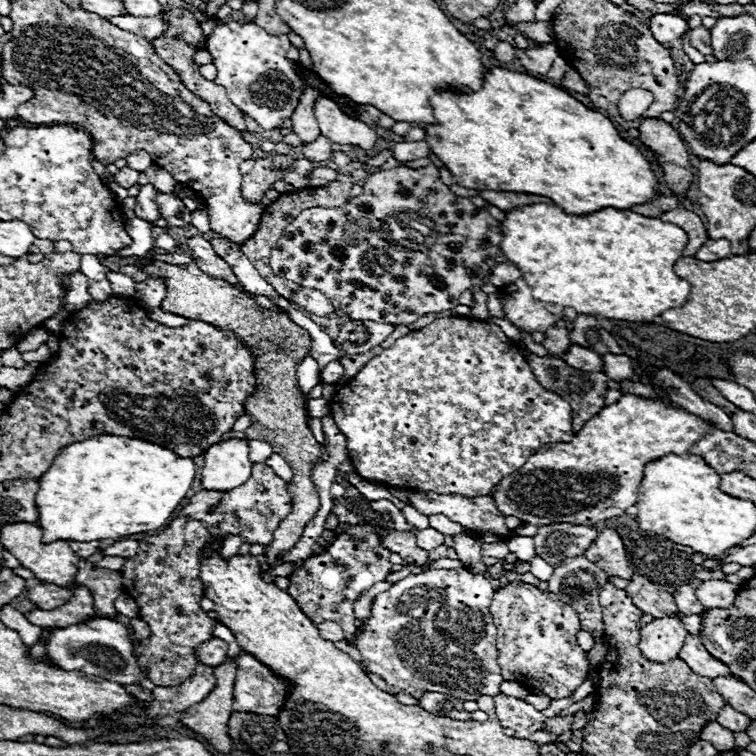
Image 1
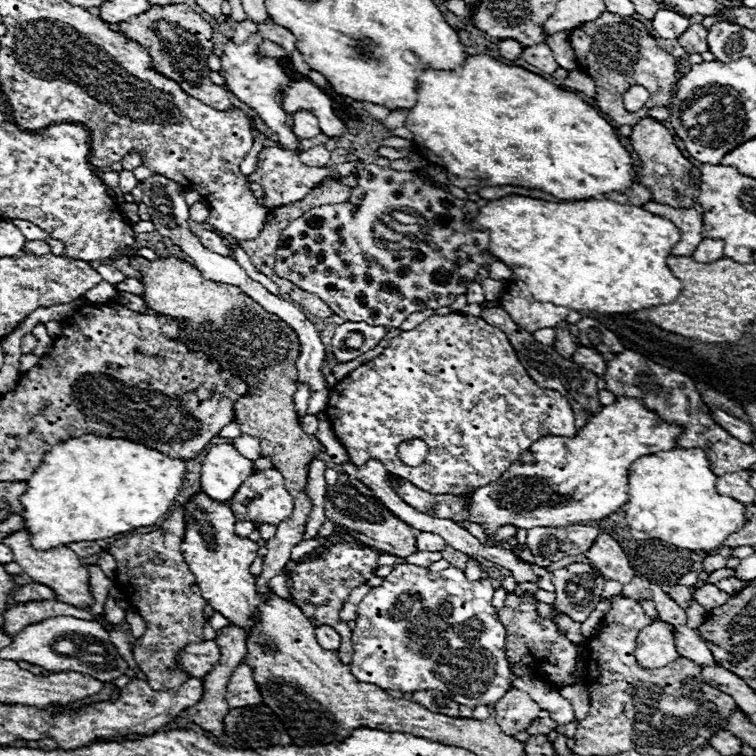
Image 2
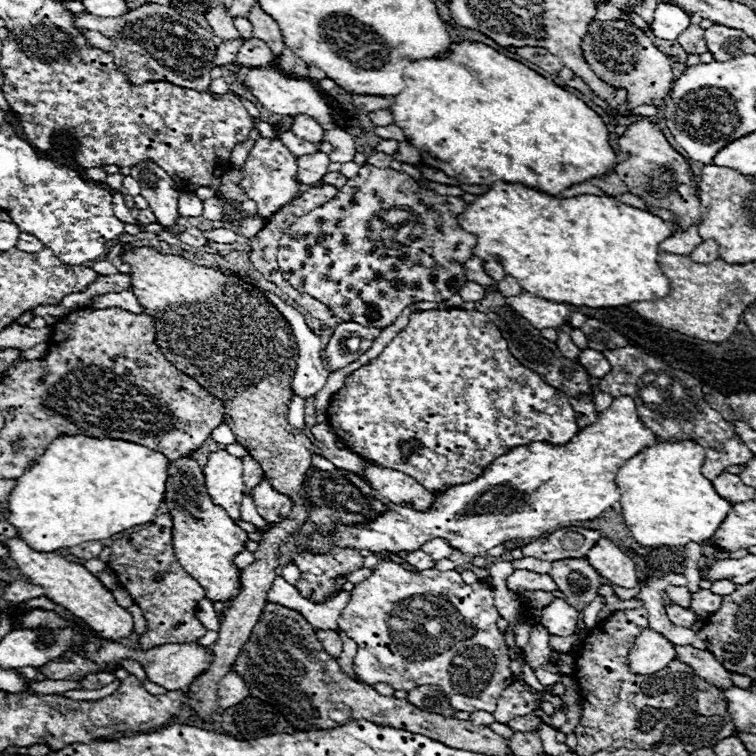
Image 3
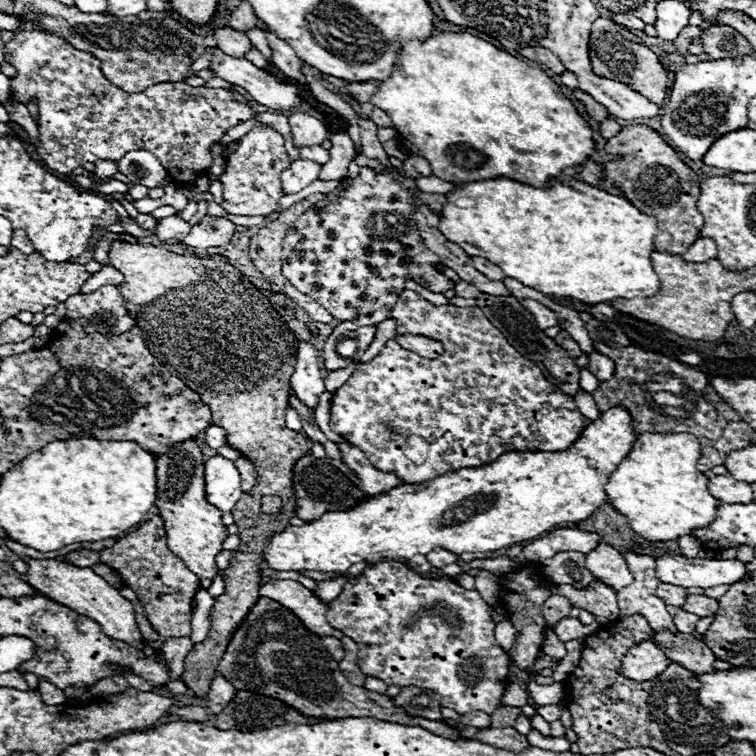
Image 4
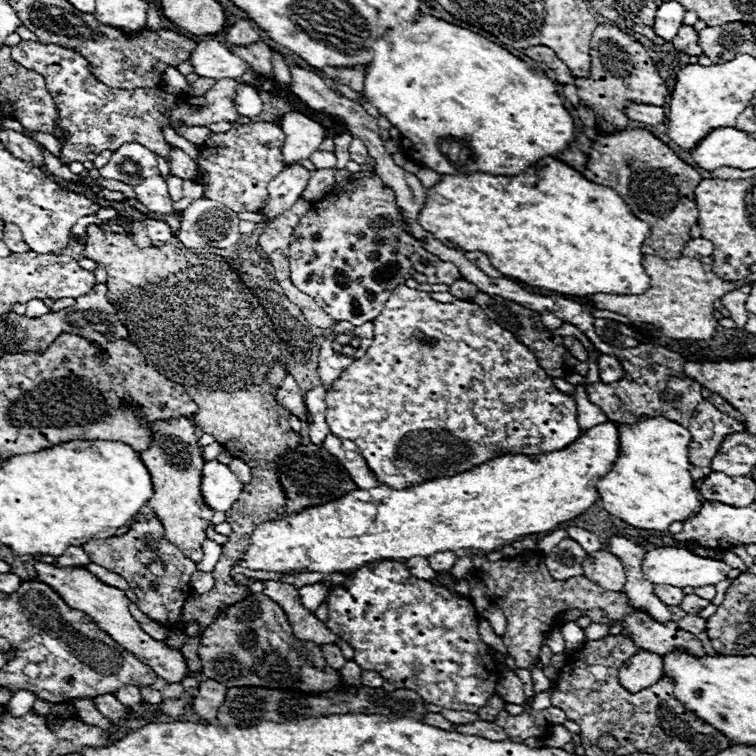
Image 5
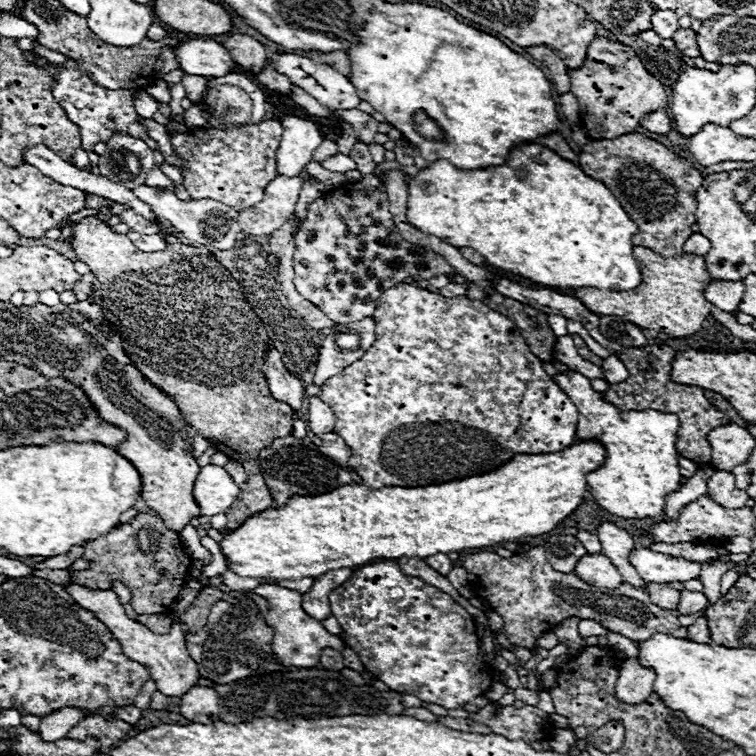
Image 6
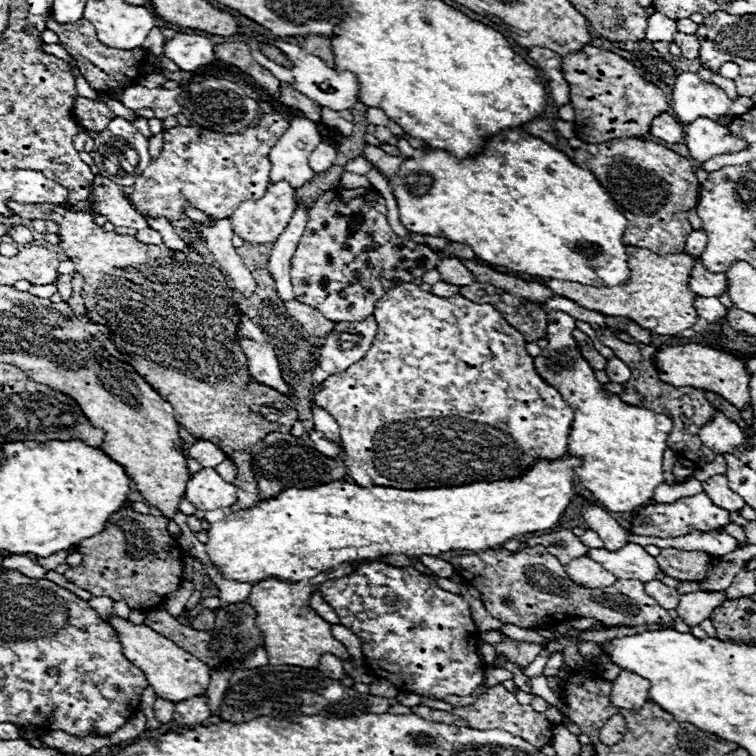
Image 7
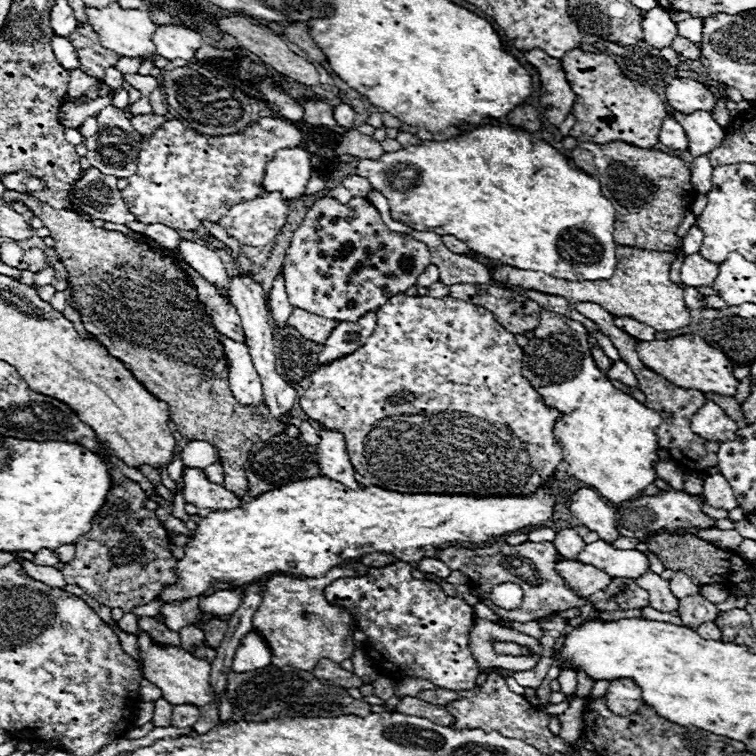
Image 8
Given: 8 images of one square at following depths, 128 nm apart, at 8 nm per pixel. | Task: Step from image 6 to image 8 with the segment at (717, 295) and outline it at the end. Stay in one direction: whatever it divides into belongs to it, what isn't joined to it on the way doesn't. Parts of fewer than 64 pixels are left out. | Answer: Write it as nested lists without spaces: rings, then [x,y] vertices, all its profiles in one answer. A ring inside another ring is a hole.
[[[698,252],[684,258],[682,264],[682,282],[684,286],[712,286],[718,276],[718,264],[702,258]]]

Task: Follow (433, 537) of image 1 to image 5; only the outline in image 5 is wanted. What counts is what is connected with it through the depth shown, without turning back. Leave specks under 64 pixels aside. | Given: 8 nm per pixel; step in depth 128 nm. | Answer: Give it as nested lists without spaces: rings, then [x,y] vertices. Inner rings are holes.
[[[436,552],[434,556],[428,558],[428,562],[436,572],[448,572],[454,566],[456,556],[452,552]]]

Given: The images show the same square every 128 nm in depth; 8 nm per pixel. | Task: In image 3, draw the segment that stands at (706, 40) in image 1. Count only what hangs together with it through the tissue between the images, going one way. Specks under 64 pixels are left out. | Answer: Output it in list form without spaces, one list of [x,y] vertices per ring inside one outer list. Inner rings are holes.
[[[690,24],[682,36],[678,36],[678,44],[688,52],[688,54],[704,54],[706,52],[706,42],[704,42],[704,28],[698,24]]]

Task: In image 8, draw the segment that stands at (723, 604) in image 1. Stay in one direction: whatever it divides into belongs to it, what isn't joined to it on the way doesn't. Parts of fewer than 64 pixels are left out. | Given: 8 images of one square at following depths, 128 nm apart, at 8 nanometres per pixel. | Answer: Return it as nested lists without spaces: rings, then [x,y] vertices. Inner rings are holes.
[[[692,594],[692,596],[686,596],[680,600],[678,616],[682,618],[682,622],[686,626],[698,628],[698,624],[704,624],[706,620],[716,620],[718,610],[716,610],[716,604],[708,602],[704,596]]]

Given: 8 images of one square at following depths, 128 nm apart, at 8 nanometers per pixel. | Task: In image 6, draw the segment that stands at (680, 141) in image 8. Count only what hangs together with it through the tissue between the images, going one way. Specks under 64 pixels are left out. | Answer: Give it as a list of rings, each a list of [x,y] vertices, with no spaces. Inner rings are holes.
[[[664,110],[652,112],[650,116],[642,118],[640,124],[648,130],[648,132],[656,132],[656,134],[670,134],[672,132],[672,120],[668,118],[668,114]]]

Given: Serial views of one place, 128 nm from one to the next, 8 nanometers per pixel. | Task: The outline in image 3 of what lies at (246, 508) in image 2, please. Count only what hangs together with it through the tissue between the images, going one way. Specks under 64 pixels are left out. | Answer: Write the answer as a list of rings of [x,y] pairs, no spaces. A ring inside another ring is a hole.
[[[262,478],[262,482],[252,490],[252,496],[254,496],[258,514],[268,522],[284,520],[292,510],[292,500],[280,492],[276,492],[270,486],[268,478]]]

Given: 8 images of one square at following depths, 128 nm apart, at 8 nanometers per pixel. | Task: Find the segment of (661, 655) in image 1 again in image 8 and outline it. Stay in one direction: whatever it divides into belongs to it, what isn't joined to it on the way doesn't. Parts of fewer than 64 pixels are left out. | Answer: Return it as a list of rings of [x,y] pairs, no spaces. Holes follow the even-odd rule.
[[[614,680],[606,692],[606,704],[616,716],[630,716],[644,706],[642,690],[632,680]]]

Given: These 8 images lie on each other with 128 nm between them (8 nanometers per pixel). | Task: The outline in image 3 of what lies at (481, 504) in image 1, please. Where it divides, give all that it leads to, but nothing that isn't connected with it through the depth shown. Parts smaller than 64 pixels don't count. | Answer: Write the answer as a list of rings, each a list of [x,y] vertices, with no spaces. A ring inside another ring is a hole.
[[[372,462],[366,464],[362,478],[372,486],[384,504],[412,504],[418,510],[428,510],[434,500],[434,494],[422,488],[414,478],[398,470],[376,466]]]

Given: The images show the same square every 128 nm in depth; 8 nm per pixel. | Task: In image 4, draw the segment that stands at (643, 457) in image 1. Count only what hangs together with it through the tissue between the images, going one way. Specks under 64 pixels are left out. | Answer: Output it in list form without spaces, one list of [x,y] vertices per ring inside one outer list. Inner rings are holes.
[[[622,406],[610,408],[604,414],[600,414],[600,418],[596,418],[592,424],[588,424],[584,428],[580,438],[568,450],[562,450],[562,452],[506,452],[498,460],[494,460],[494,464],[486,464],[482,468],[462,468],[458,472],[448,472],[446,476],[438,476],[438,480],[428,480],[426,484],[402,484],[398,488],[392,488],[390,492],[382,492],[378,496],[370,496],[370,498],[362,500],[362,504],[356,504],[354,508],[350,508],[346,512],[326,512],[318,520],[314,520],[314,522],[304,522],[300,526],[292,526],[290,524],[282,532],[278,532],[278,534],[268,538],[266,548],[262,552],[264,554],[264,562],[272,570],[286,570],[286,572],[290,572],[290,570],[346,572],[356,562],[382,562],[382,560],[398,560],[398,558],[406,558],[408,560],[408,558],[412,558],[416,554],[428,554],[430,550],[434,550],[438,546],[448,550],[448,552],[454,552],[454,554],[462,554],[462,552],[494,552],[494,550],[500,550],[500,548],[510,548],[512,544],[518,544],[522,540],[530,540],[530,538],[542,536],[544,532],[548,532],[552,526],[556,526],[560,522],[580,522],[580,520],[586,520],[588,516],[592,516],[594,510],[598,510],[608,500],[608,496],[604,492],[604,486],[606,486],[610,474],[616,470],[616,466],[630,452],[636,436],[638,436],[638,432],[630,426],[630,414]]]

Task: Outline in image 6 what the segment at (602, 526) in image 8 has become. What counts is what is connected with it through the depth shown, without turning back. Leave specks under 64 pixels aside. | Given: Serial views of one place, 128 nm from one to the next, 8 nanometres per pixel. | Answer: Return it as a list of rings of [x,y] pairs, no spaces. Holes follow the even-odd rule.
[[[602,522],[598,526],[598,538],[602,542],[602,554],[606,554],[606,558],[610,558],[610,562],[618,568],[618,572],[622,574],[622,578],[628,584],[646,586],[646,582],[628,564],[628,556],[636,548],[634,538],[624,528],[618,528],[612,522]]]

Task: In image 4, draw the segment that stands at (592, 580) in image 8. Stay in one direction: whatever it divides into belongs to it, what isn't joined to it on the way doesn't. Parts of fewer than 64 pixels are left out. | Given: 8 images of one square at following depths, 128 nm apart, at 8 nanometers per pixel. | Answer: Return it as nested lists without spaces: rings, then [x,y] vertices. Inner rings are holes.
[[[600,542],[598,548],[594,548],[594,552],[586,554],[586,568],[594,574],[596,580],[604,582],[612,590],[620,590],[632,584],[634,580],[624,556],[604,542]]]

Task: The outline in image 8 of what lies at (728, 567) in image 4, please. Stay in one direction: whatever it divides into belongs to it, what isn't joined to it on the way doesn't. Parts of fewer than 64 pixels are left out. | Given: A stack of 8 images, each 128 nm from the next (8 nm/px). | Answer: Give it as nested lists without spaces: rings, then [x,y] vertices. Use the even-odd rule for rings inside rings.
[[[596,540],[594,544],[588,544],[574,560],[596,566],[612,578],[636,580],[644,570],[648,570],[648,558],[644,552],[616,550],[612,544],[604,540]]]

